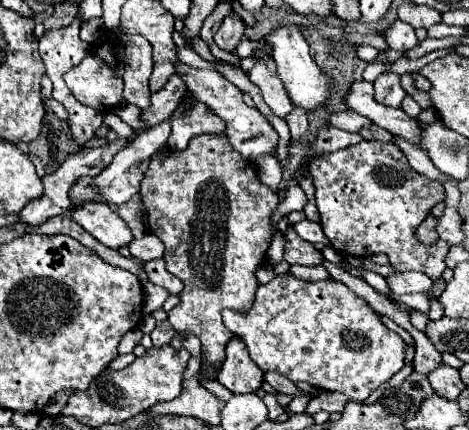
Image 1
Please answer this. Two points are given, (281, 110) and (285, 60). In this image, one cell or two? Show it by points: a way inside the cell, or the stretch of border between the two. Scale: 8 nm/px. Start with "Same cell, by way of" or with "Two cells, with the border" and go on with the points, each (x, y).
Two cells, with the border (271, 55), (272, 60), (274, 60), (277, 66), (277, 75), (280, 76), (281, 83), (283, 83), (285, 91), (293, 103)

